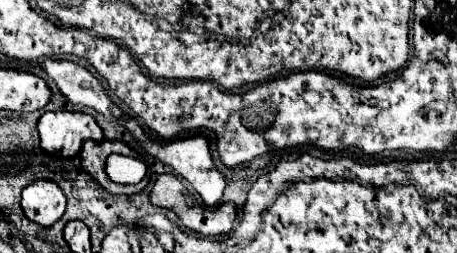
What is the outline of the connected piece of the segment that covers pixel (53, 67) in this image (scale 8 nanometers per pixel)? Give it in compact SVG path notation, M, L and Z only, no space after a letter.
M45 59L43 69L57 81L59 91L75 105L87 105L105 117L121 117L121 109L107 95L101 81L83 65L63 59Z

